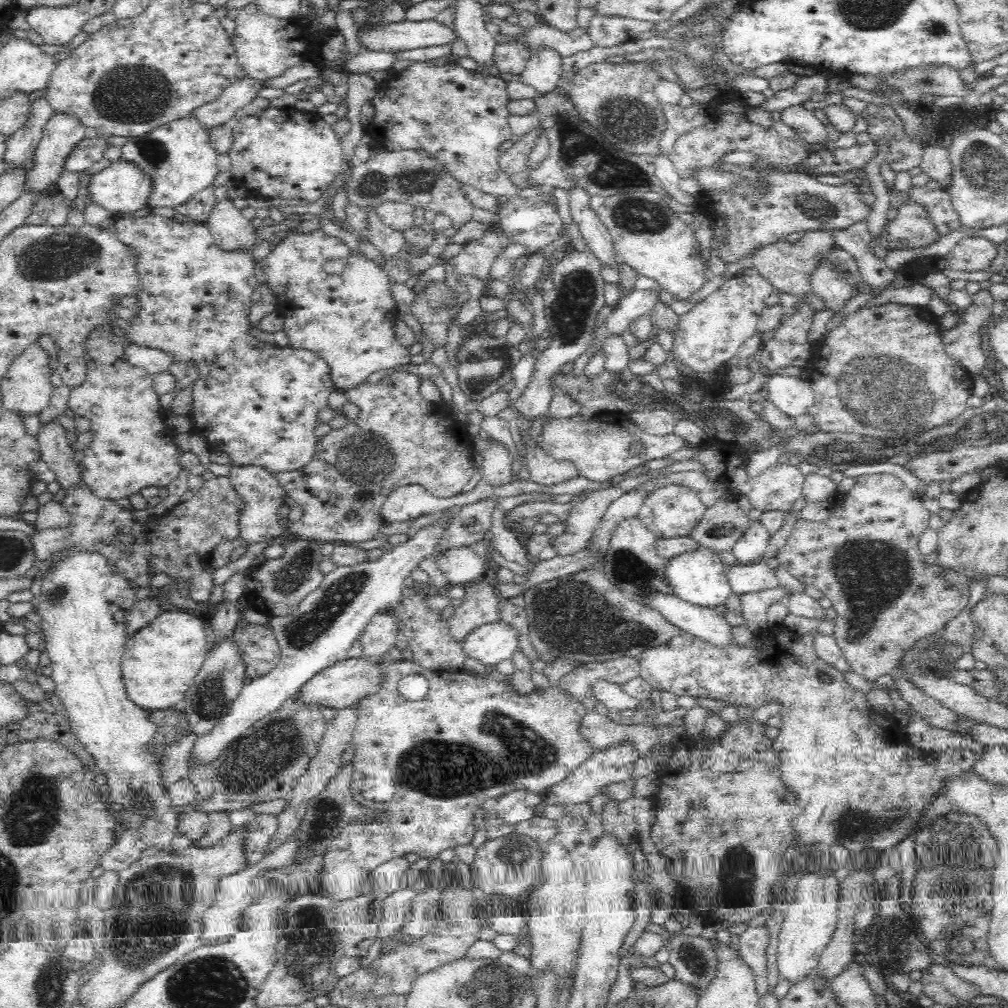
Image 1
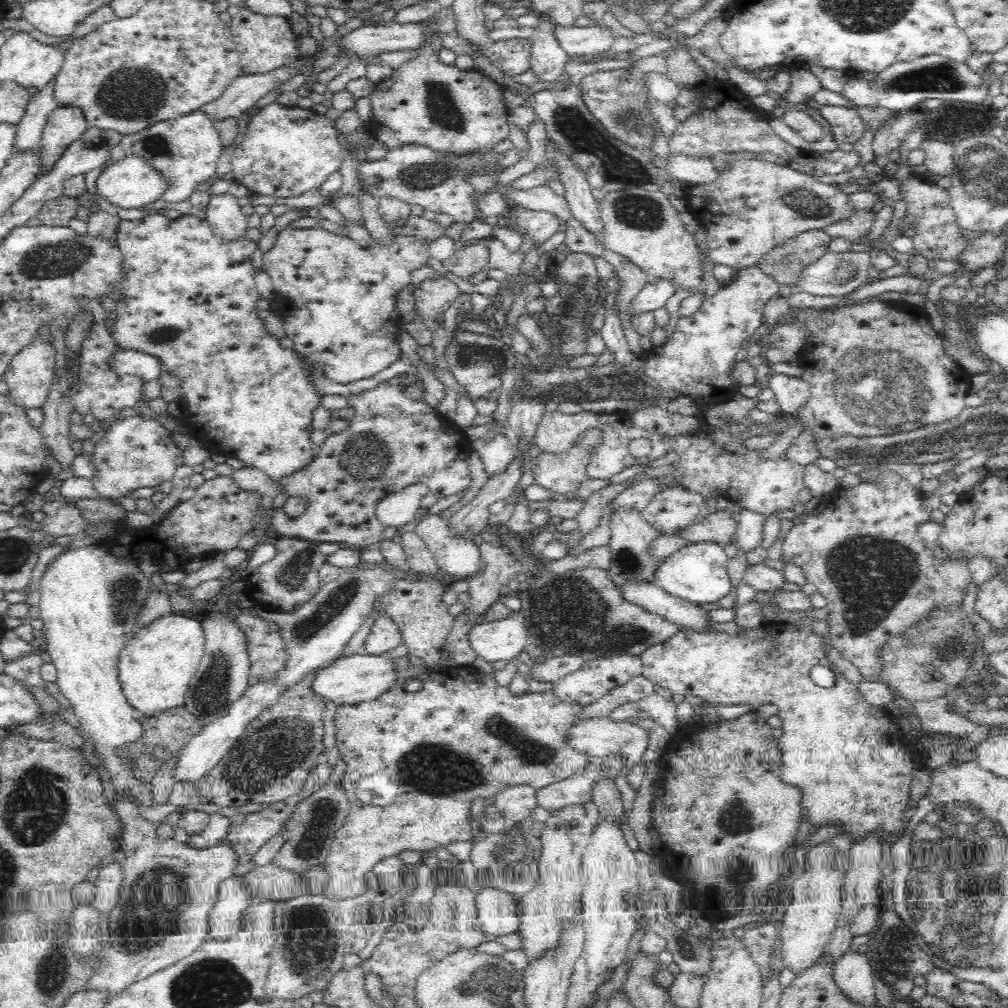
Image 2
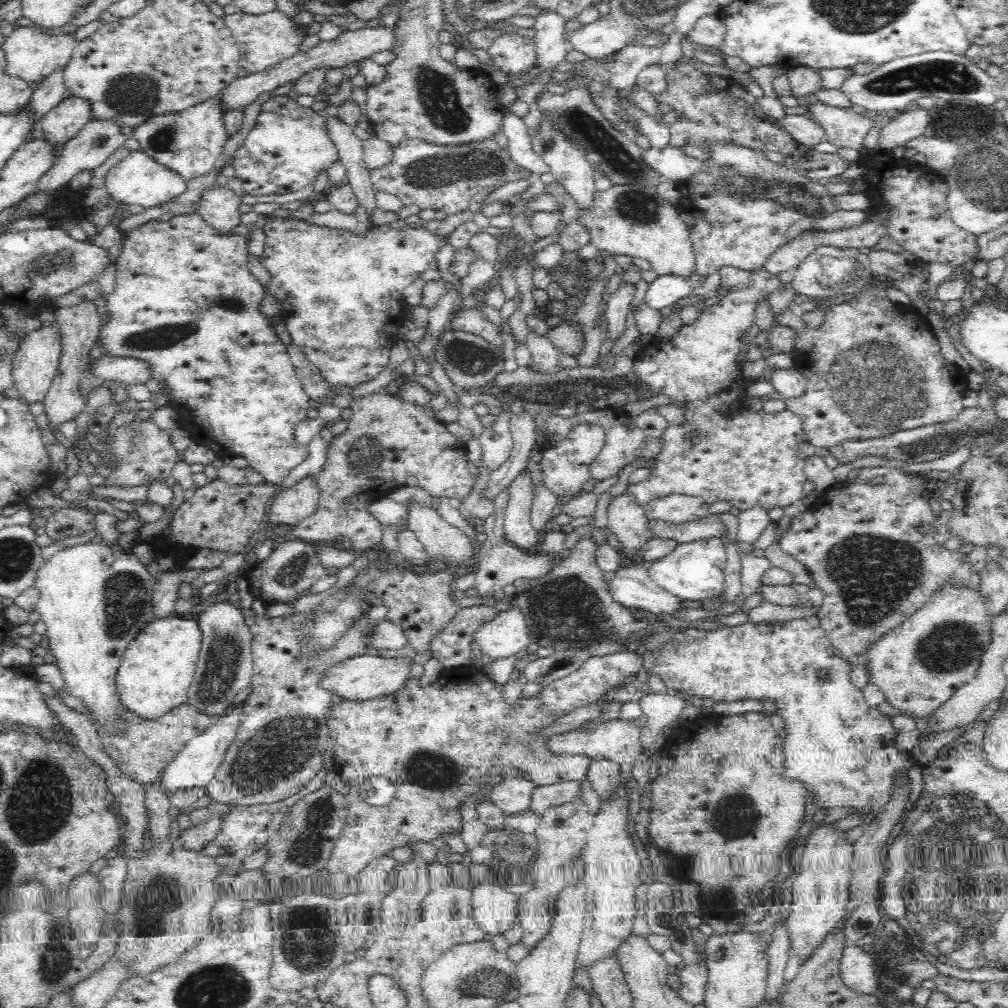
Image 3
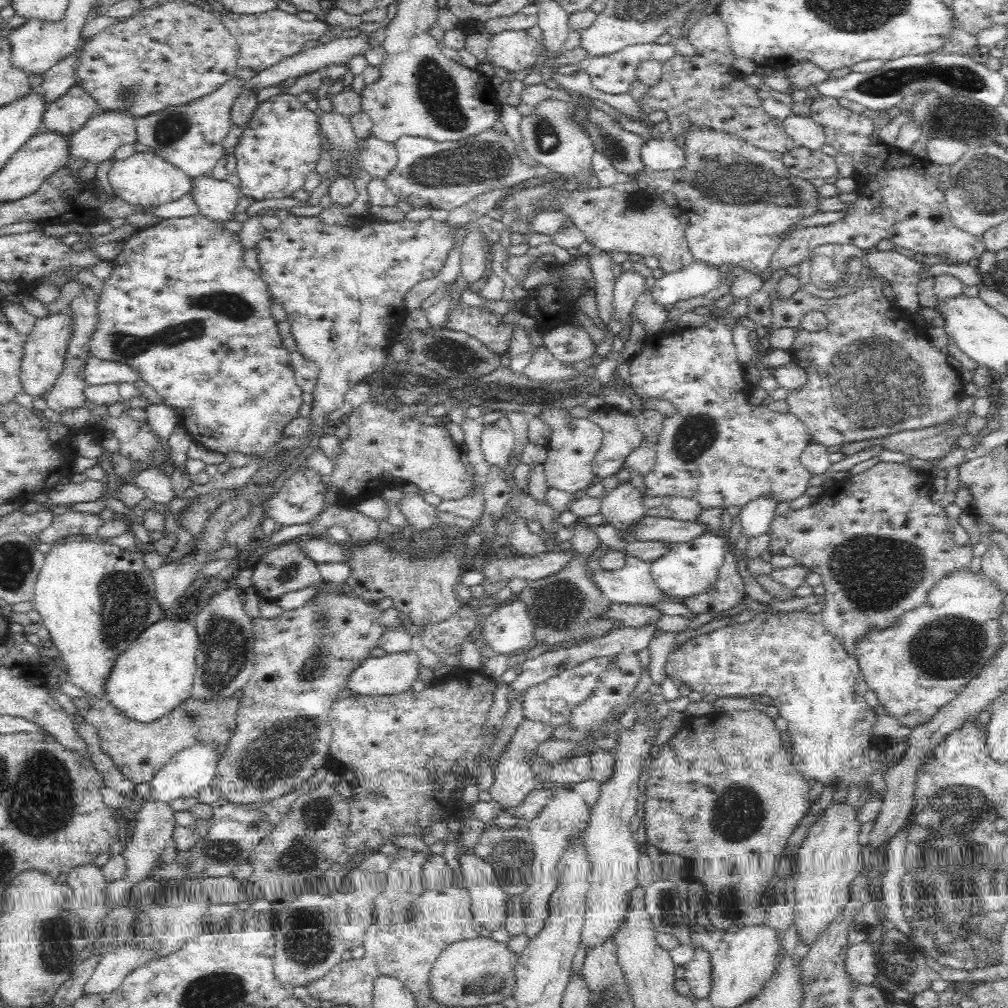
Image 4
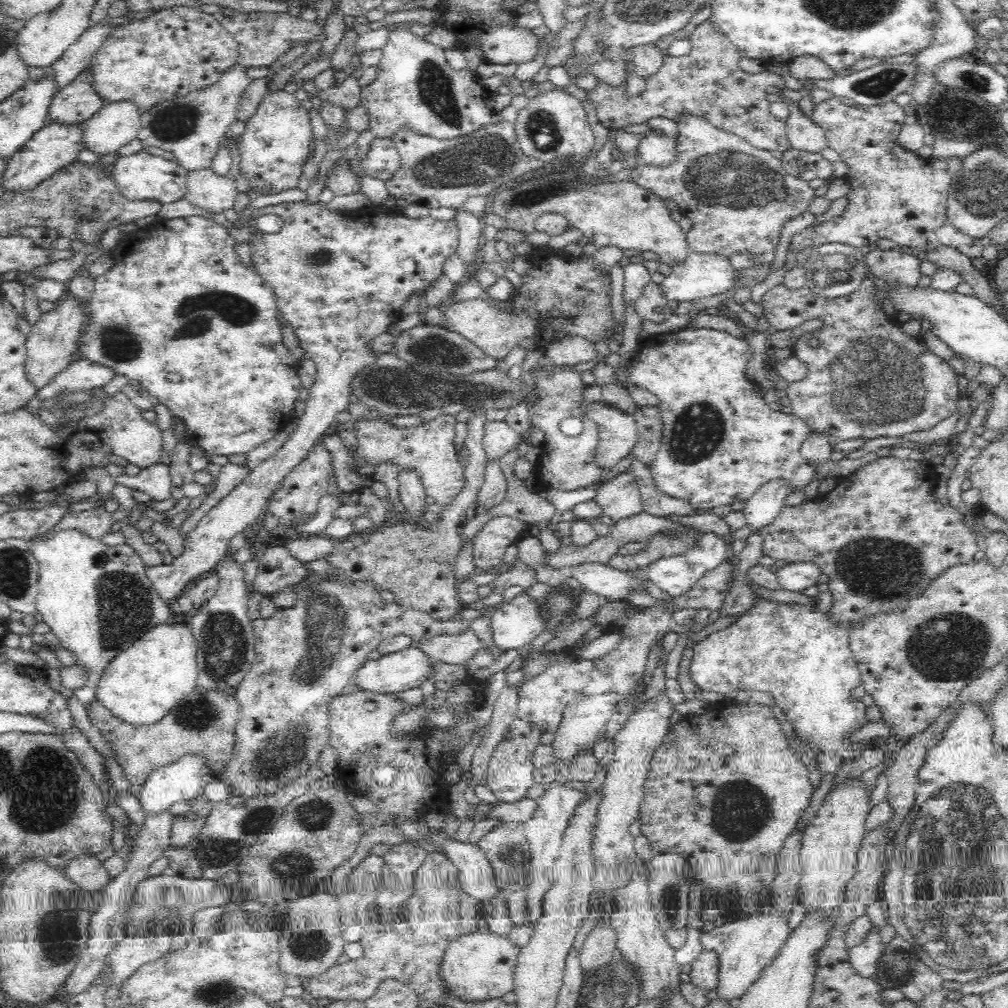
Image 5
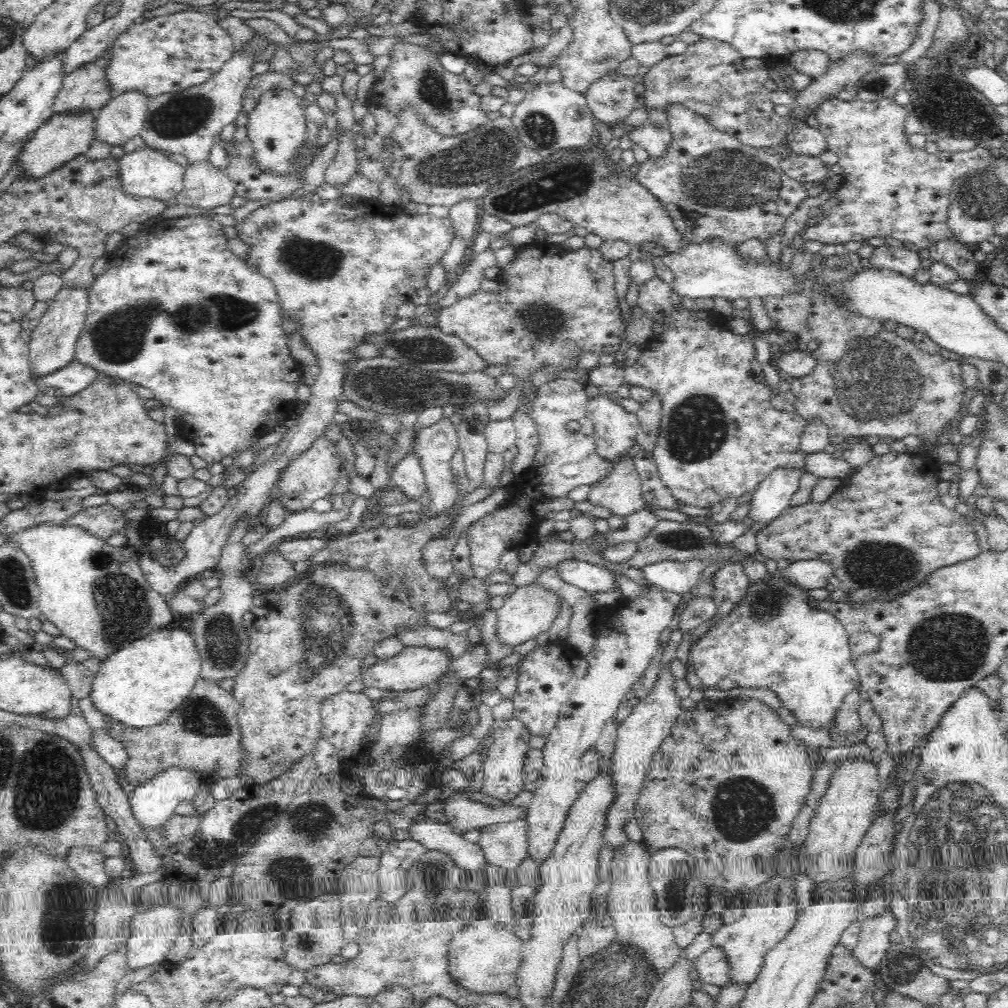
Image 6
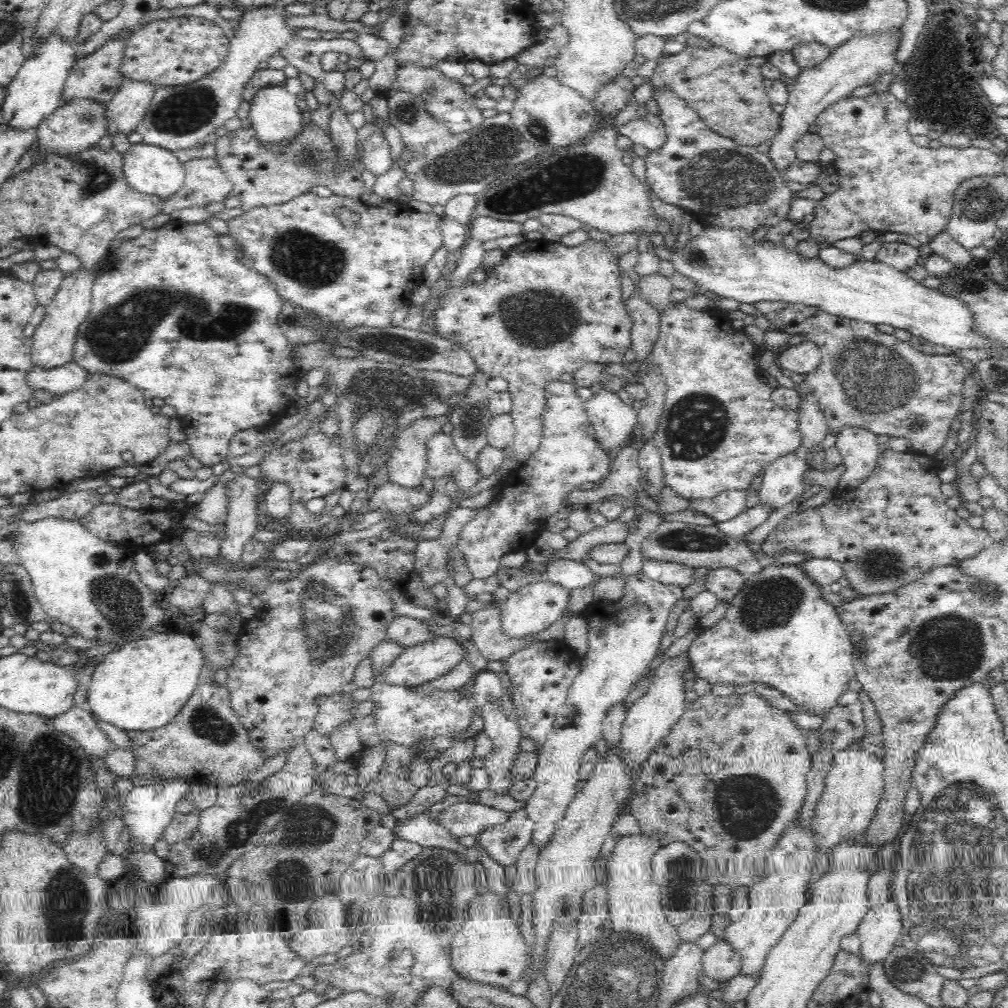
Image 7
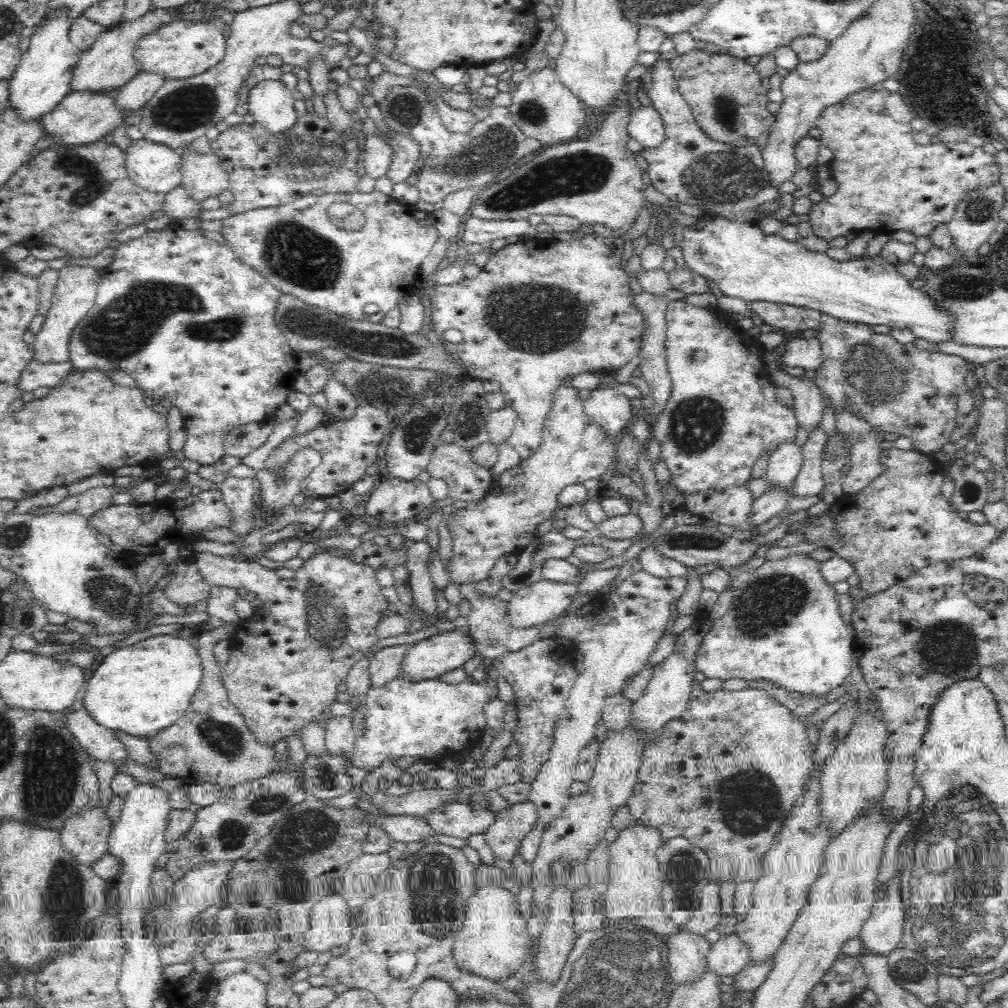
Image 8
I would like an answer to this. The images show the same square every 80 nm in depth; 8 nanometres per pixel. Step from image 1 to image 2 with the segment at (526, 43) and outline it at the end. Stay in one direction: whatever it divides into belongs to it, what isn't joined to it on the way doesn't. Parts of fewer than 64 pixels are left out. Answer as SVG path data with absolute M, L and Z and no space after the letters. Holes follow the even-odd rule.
M601 23L590 26L562 26L551 28L553 39L571 59L572 56L590 56L610 50L616 36L612 36L608 27L600 27Z

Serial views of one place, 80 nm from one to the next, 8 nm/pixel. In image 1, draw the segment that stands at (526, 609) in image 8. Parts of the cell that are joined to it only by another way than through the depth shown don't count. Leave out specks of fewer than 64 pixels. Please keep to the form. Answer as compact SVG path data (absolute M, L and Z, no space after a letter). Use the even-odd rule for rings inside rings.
M494 622L475 628L460 645L466 657L474 658L473 662L492 666L513 656L518 650L518 637L509 624Z

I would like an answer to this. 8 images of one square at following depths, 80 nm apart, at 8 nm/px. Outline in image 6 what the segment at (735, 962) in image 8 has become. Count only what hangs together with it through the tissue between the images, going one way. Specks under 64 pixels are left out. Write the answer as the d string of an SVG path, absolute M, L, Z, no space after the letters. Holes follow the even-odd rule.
M711 947L706 950L694 960L693 966L698 974L699 982L703 985L726 986L728 963L720 949Z

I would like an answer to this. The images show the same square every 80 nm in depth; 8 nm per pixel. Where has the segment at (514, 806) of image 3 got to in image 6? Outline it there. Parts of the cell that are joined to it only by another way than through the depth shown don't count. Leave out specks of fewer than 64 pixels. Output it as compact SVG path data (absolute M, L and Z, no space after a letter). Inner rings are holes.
M516 717L504 720L500 724L491 724L489 729L494 729L494 744L488 750L488 756L481 768L484 773L484 784L480 789L494 799L504 802L514 800L526 782L526 756L530 750L530 730Z

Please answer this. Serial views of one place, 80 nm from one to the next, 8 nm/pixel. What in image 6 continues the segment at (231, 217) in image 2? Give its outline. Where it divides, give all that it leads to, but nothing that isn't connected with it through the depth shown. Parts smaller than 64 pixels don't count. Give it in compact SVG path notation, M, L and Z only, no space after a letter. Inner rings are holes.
M208 160L187 166L183 176L183 190L166 204L182 203L186 206L212 210L228 206L236 196L234 183L226 172L214 168Z

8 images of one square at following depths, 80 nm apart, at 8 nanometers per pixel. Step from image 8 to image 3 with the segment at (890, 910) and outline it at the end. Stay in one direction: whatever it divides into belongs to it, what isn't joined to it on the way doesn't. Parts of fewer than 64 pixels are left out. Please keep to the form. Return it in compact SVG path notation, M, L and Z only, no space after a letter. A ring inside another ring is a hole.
M854 944L844 947L839 960L839 977L848 990L856 994L875 994L880 992L880 984L874 970L870 953Z

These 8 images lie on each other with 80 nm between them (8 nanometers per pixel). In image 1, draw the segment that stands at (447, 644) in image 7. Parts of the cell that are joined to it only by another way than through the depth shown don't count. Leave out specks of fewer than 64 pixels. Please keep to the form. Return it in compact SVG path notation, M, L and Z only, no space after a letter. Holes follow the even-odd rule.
M348 658L334 663L332 666L318 672L308 682L305 682L297 692L297 702L307 708L332 708L347 709L358 700L375 693L378 683L380 682L380 673L378 662L380 659L365 658Z

